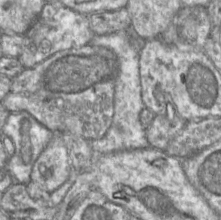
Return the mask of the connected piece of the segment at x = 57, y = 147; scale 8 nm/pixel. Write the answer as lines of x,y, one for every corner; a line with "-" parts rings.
55,133
34,163
31,181
41,189
52,193
74,173
64,140
60,133

